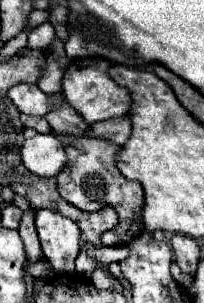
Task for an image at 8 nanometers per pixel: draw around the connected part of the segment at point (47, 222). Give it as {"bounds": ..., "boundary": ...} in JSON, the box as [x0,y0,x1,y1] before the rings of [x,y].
{"bounds":[35,210,81,274],"boundary":[[[39,210],[35,216],[35,224],[37,224],[37,234],[39,234],[39,242],[41,242],[45,260],[59,274],[73,272],[75,270],[75,258],[79,256],[79,236],[81,236],[79,226],[73,220],[61,216],[53,210]]]}

